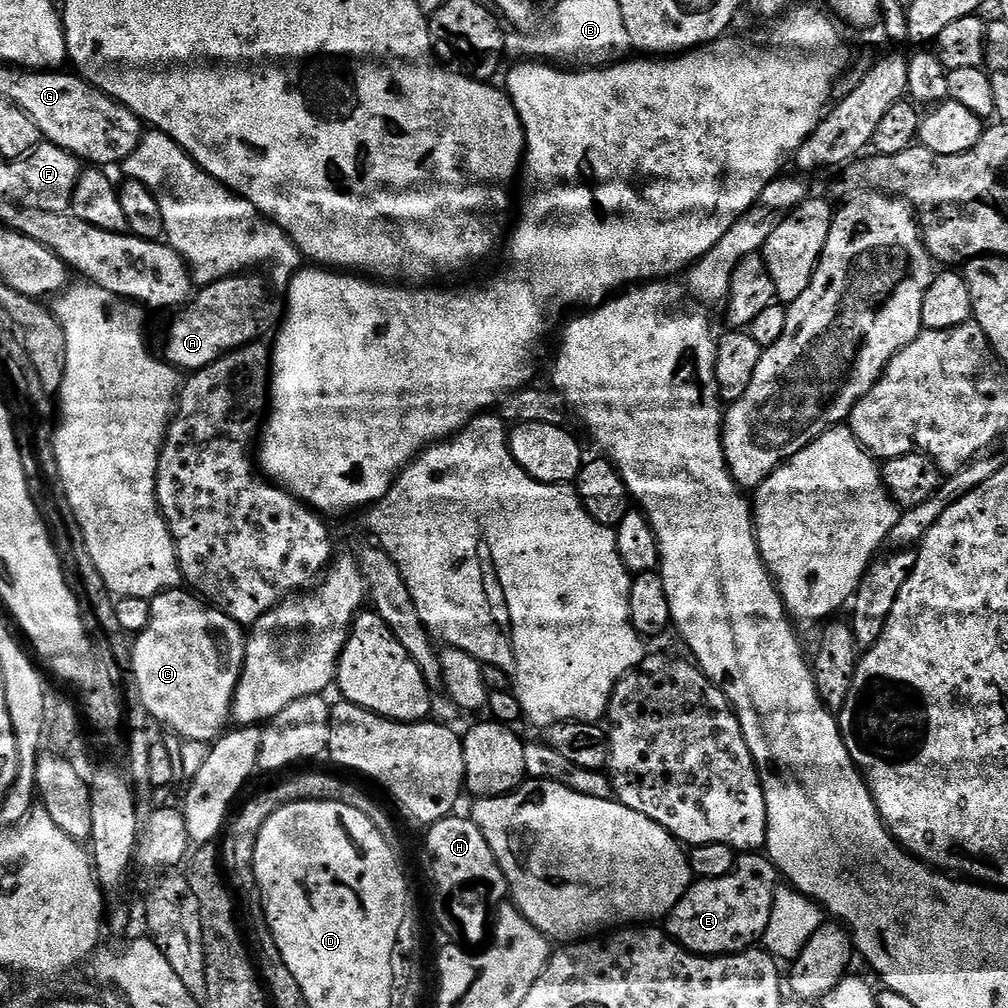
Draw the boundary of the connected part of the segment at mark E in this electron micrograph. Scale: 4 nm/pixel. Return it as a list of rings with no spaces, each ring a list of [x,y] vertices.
[[[744,854],[739,857],[736,861],[735,868],[732,869],[730,874],[726,874],[722,878],[714,878],[713,880],[702,880],[697,879],[695,883],[693,883],[692,887],[689,888],[688,892],[685,896],[680,899],[677,904],[675,904],[672,908],[672,911],[668,913],[666,917],[666,931],[672,939],[676,940],[680,945],[683,946],[687,952],[696,952],[700,956],[726,956],[729,954],[735,954],[737,952],[742,952],[753,947],[752,944],[761,939],[764,935],[764,931],[766,930],[766,926],[770,922],[770,910],[772,909],[772,903],[774,902],[774,898],[776,897],[776,889],[778,887],[778,873],[776,870],[775,864],[772,863],[771,860],[768,859],[767,855],[764,854]]]

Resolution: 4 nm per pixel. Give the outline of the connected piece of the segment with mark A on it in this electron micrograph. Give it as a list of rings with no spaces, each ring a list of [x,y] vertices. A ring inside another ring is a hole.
[[[237,274],[203,285],[192,299],[183,305],[182,311],[176,314],[181,316],[173,318],[172,325],[168,328],[168,341],[164,344],[164,352],[162,351],[163,359],[177,370],[188,368],[189,373],[194,373],[199,368],[210,366],[228,352],[244,348],[247,344],[257,343],[264,338],[260,336],[266,335],[268,331],[271,333],[277,327],[282,312],[281,309],[276,309],[276,304],[268,293],[269,281],[265,277],[264,281],[262,277],[256,275],[260,274]]]

